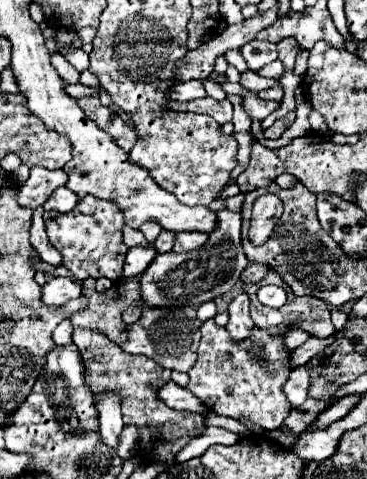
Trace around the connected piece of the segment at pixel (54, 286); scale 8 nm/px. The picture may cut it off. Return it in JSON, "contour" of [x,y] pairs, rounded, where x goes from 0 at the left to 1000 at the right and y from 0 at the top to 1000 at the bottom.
{"contour":[[[142,578],[114,599],[114,633],[125,637],[174,637],[191,624],[207,624],[223,616],[218,595],[207,595],[185,578]]]}

